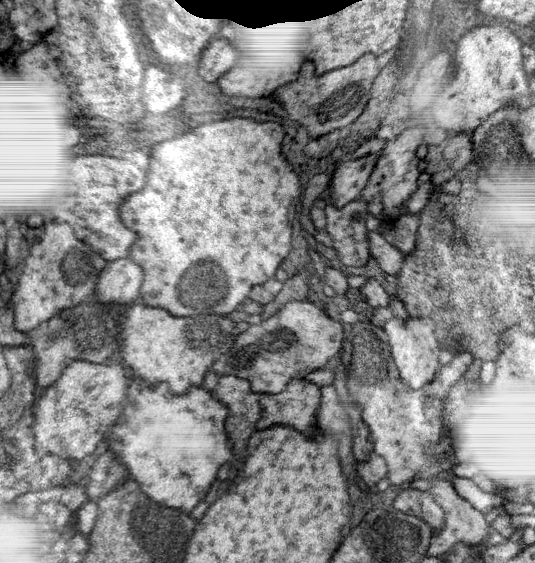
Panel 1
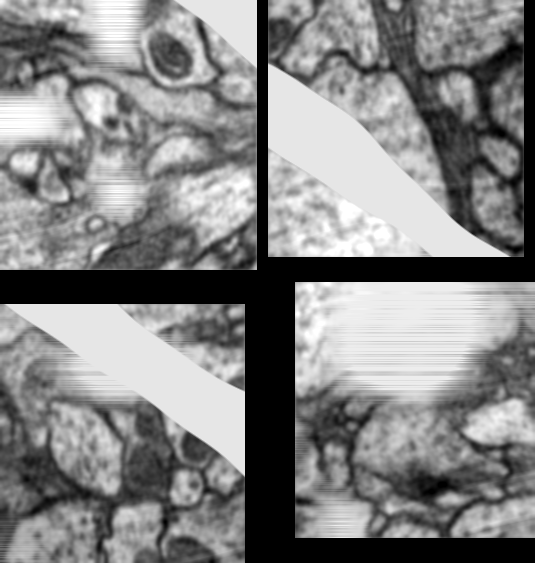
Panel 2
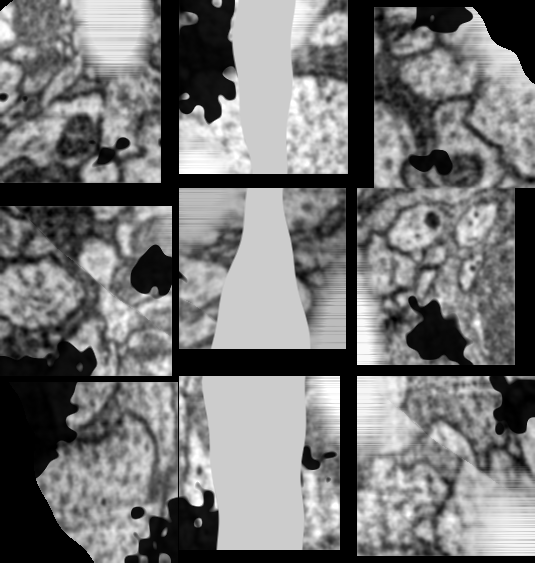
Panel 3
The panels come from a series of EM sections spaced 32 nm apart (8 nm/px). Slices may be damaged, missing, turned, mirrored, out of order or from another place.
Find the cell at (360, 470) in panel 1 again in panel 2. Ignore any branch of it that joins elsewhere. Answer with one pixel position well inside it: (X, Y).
(359, 408)

